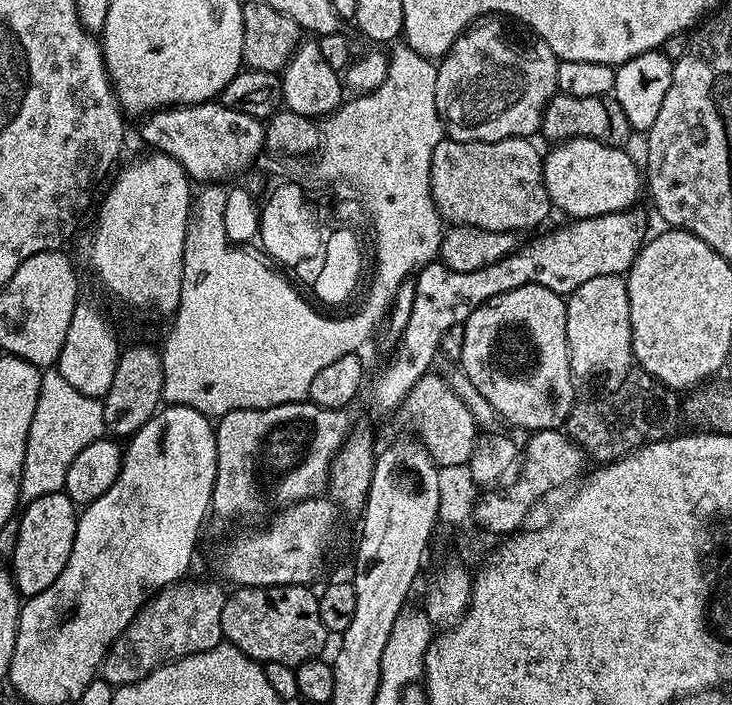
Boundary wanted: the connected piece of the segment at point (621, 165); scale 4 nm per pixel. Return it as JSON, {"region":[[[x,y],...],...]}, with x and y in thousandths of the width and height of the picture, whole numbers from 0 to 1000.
{"region":[[[784,193],[766,199],[742,223],[743,257],[755,296],[768,299],[776,309],[794,312],[835,301],[862,296],[877,278],[877,238],[863,228],[852,210],[828,207],[816,199]]]}

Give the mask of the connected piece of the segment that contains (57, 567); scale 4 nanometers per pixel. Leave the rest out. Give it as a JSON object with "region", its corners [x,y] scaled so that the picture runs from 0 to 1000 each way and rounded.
{"region":[[[89,696],[63,701],[31,716],[25,732],[27,745],[22,749],[22,773],[16,777],[14,799],[16,823],[29,847],[57,843],[57,837],[63,837],[63,831],[68,831],[68,826],[85,814],[85,803],[90,803],[101,774],[105,736],[105,716],[98,713]]]}

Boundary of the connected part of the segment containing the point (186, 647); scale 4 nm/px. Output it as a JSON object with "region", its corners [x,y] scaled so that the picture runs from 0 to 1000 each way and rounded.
{"region":[[[242,826],[212,841],[198,855],[191,868],[175,884],[172,894],[154,911],[142,932],[139,943],[139,962],[146,970],[163,973],[165,970],[187,970],[199,962],[220,942],[232,942],[236,936],[270,928],[298,916],[306,908],[303,894],[303,860],[309,850],[307,835],[301,835],[295,828],[257,828]]]}

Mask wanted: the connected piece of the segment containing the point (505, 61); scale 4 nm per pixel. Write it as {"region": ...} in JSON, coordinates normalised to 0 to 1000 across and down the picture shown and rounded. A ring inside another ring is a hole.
{"region":[[[657,26],[641,34],[612,78],[596,91],[596,149],[611,191],[631,201],[680,201],[698,193],[727,196],[738,187],[743,152],[761,135],[762,87],[757,71],[736,54],[709,57],[689,41],[683,26]]]}

